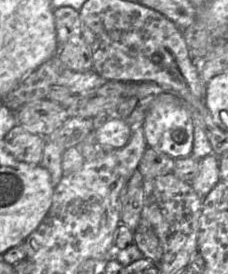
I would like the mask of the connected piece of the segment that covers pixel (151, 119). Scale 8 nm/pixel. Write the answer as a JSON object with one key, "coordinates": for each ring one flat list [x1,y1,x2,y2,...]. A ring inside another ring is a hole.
{"coordinates":[[161,94,151,102,142,123,149,147,159,150,173,159,188,157,193,151,193,117,181,104,177,95]]}

